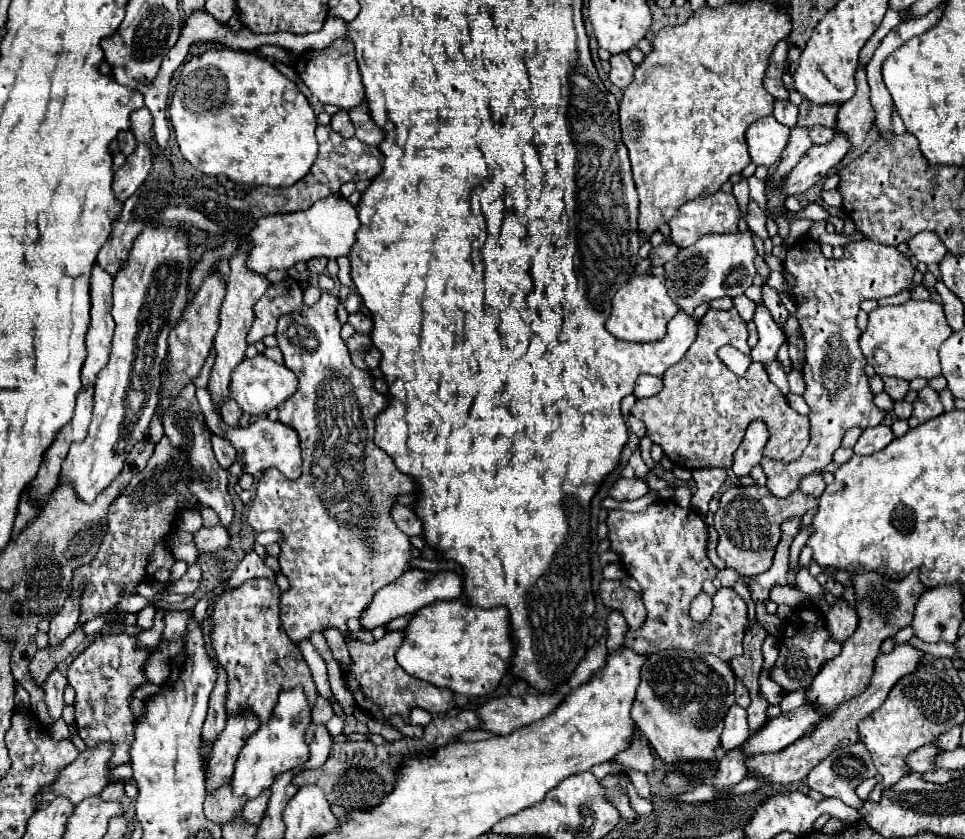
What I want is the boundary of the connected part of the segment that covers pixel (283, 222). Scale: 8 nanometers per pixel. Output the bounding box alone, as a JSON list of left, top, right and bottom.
[247,195,359,275]

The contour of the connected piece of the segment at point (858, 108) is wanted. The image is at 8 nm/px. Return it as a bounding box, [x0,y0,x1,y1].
[835,67,873,151]

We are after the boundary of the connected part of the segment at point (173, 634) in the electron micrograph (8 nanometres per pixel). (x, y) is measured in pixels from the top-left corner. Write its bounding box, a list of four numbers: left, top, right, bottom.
[161,611,189,643]

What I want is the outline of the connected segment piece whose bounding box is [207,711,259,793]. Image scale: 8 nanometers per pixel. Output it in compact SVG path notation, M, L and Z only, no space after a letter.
M243 711L241 715L233 715L233 719L227 719L225 731L221 733L221 739L217 739L207 759L207 793L213 793L221 785L229 783L239 751L257 729L257 719L253 719L253 715L249 715L247 711Z

